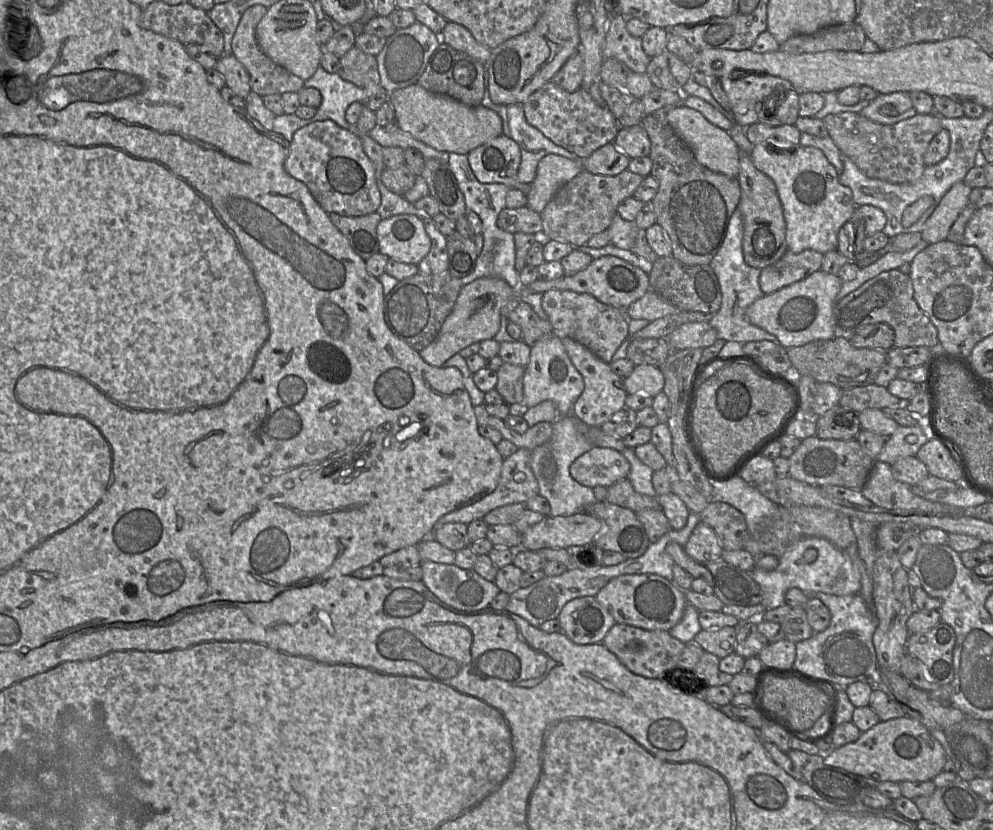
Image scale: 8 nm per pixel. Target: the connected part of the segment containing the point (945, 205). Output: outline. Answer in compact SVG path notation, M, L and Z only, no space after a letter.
M957 182L938 202L921 231L921 238L928 245L947 240L953 223L969 201L971 188L963 182Z

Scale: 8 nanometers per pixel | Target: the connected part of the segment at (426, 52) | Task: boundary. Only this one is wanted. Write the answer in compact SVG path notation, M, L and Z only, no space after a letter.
M417 21L407 28L396 29L392 36L386 38L385 46L375 56L380 75L380 86L390 93L400 88L416 85L425 69L428 58L440 43L439 35Z

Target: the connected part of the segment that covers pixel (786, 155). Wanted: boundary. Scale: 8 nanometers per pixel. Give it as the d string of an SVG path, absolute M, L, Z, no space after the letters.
M754 144L750 157L754 166L775 183L786 223L788 250L797 254L810 249L823 255L837 250L839 230L851 220L856 208L851 189L839 182L835 167L820 149L800 145L789 152L770 150Z

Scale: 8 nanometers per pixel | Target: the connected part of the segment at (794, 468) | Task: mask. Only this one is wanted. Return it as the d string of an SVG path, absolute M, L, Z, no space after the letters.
M817 436L802 440L799 448L789 458L789 476L800 482L814 486L841 486L850 489L862 489L876 459L871 458L853 440L823 440Z

